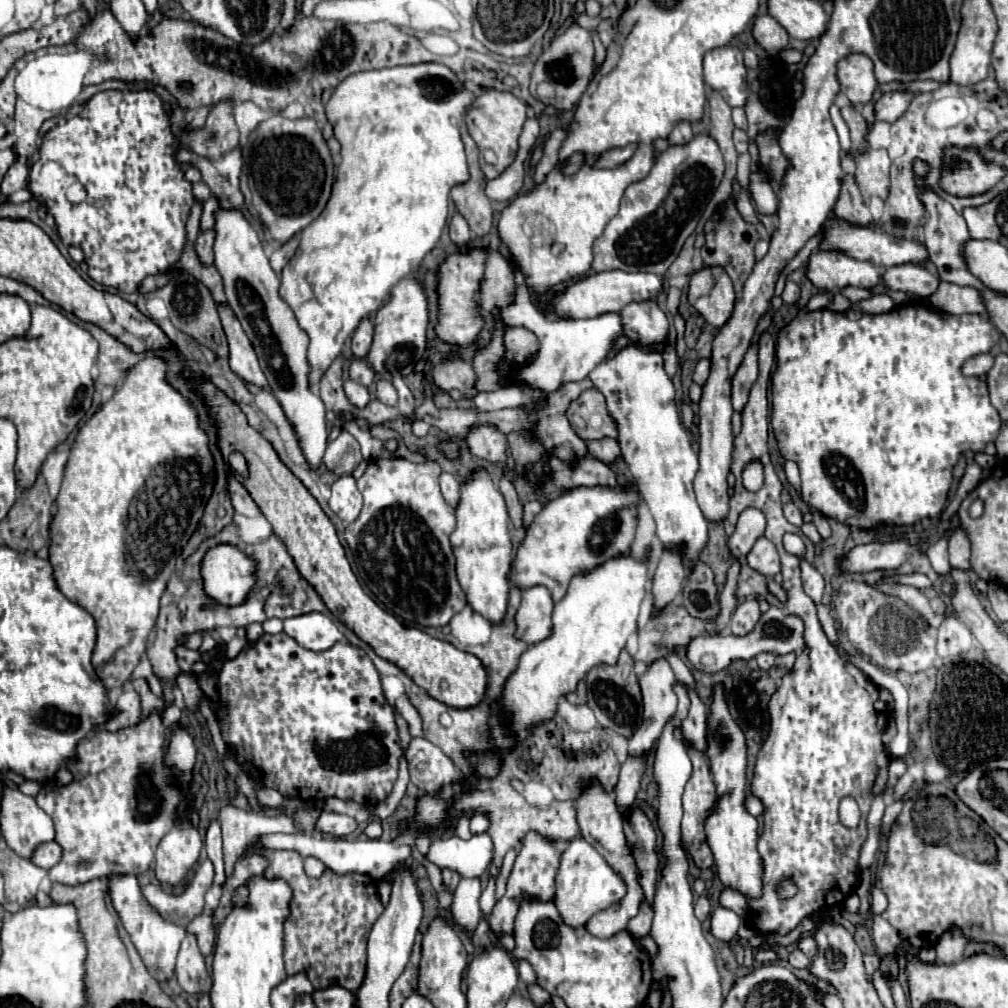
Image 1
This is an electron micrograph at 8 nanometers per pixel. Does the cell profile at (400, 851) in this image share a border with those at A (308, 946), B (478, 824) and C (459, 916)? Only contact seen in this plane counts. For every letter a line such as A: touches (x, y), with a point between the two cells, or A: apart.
A: touches (281, 849)
B: apart
C: apart

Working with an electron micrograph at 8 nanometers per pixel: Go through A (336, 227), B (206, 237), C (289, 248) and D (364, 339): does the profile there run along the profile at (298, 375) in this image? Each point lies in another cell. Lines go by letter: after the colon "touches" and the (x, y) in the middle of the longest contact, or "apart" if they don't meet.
A: touches (301, 329)
B: touches (213, 245)
C: touches (271, 266)
D: apart

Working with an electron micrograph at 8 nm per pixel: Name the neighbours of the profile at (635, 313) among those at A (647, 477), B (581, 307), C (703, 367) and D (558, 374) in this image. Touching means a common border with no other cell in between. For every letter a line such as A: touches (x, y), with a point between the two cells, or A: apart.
A: touches (645, 346)
B: touches (638, 302)
C: apart
D: touches (623, 322)

